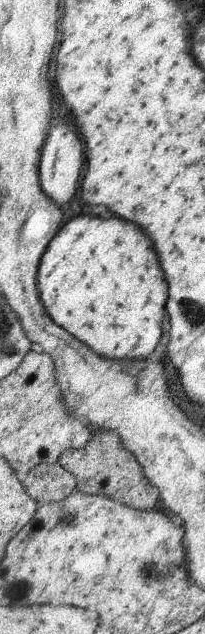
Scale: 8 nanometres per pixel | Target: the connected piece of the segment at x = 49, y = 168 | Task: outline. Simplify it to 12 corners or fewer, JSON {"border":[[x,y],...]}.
{"border":[[51,124],[43,190],[65,206],[79,188],[83,144]]}

